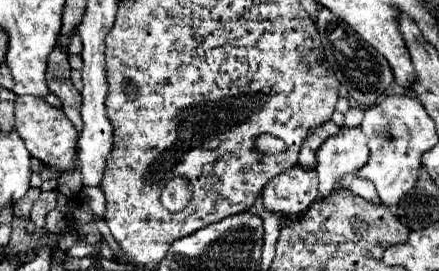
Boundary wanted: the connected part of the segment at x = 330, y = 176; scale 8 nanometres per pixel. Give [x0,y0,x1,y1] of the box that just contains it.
[317,126,369,198]

